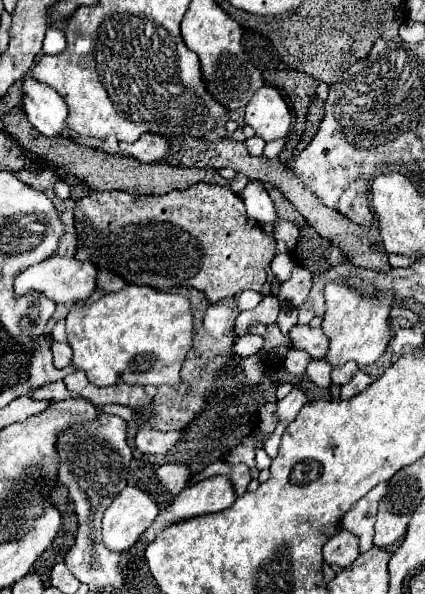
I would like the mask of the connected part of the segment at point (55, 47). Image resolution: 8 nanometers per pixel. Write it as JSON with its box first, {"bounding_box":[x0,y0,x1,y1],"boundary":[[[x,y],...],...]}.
{"bounding_box":[42,28,66,54],"boundary":[[[50,28],[50,30],[46,32],[42,52],[44,52],[44,54],[60,54],[64,48],[66,48],[64,32],[62,32],[62,30],[56,30],[56,28]]]}

